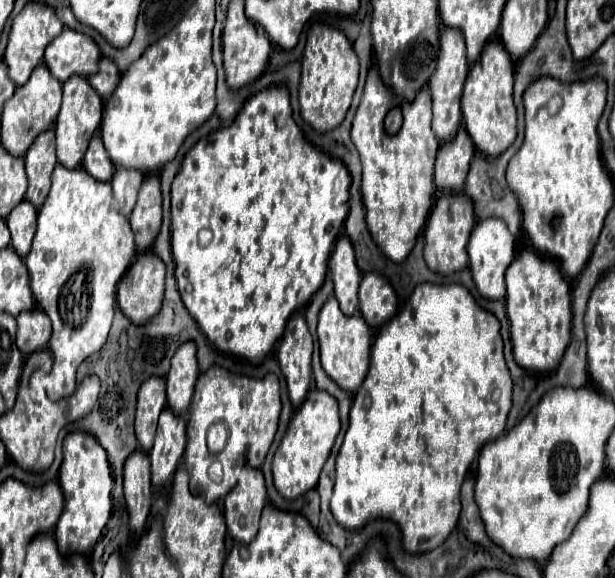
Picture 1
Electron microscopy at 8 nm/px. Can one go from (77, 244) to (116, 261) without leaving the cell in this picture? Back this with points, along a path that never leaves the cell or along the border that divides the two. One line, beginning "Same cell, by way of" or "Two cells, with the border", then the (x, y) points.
Same cell, by way of (87, 237), (98, 248)

